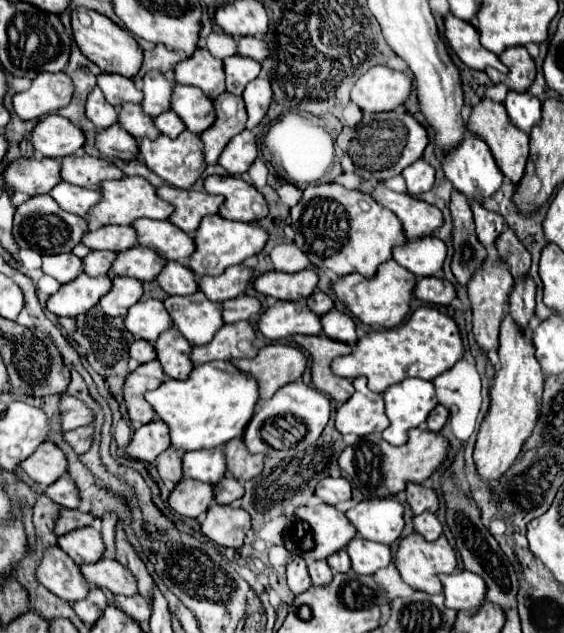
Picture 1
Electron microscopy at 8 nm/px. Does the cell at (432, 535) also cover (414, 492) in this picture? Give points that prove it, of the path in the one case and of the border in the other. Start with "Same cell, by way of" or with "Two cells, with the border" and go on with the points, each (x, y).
Two cells, with the border (414, 516), (421, 515), (422, 513), (424, 513), (424, 511), (431, 511), (432, 513), (436, 514)

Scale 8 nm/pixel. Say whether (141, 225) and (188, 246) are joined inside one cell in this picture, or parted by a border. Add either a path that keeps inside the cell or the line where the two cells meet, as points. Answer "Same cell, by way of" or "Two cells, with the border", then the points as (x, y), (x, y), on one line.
Same cell, by way of (161, 244)

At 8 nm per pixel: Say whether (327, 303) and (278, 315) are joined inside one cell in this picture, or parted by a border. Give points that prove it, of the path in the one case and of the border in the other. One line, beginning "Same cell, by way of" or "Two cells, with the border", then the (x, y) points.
Two cells, with the border (305, 300), (305, 302), (308, 304), (308, 307), (321, 318)

